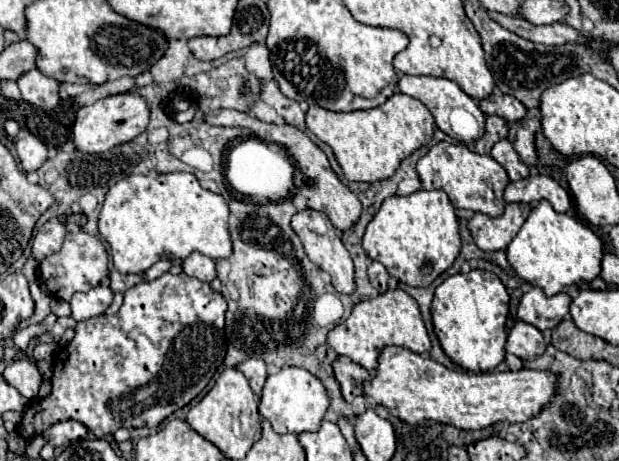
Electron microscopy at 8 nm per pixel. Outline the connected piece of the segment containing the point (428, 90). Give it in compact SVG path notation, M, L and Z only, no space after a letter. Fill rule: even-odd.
M402 75L398 81L398 91L404 95L410 95L418 101L422 101L434 115L436 127L454 137L454 131L450 129L448 117L454 107L464 107L468 109L480 127L484 127L486 115L480 111L478 103L466 95L458 83L442 77L412 77L412 75Z

